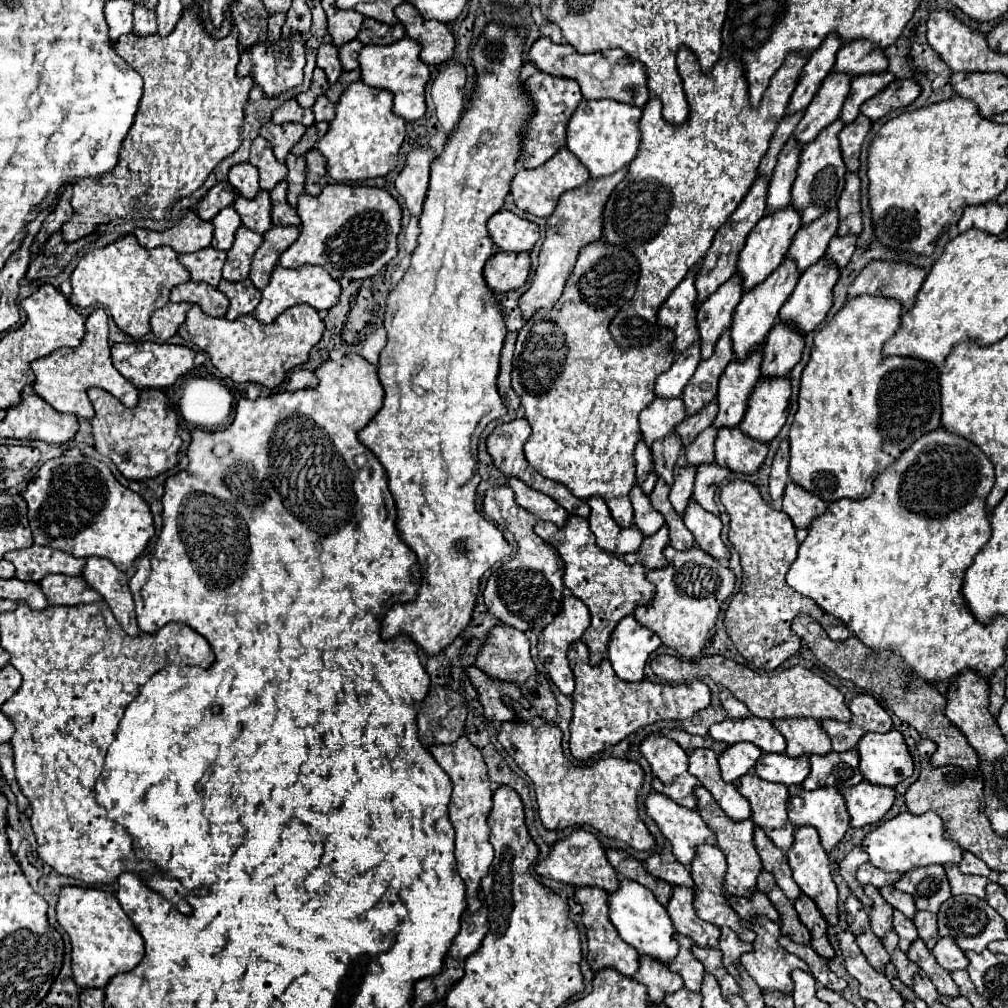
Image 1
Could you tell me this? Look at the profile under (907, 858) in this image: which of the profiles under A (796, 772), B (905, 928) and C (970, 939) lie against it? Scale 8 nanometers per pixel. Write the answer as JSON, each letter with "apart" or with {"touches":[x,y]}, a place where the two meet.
{"A":"apart","B":"apart","C":"apart"}

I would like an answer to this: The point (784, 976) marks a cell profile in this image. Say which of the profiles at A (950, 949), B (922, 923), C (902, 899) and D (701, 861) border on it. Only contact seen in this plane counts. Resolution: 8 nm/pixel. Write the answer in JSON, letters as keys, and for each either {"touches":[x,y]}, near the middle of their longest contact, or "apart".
{"A":"apart","B":"apart","C":"apart","D":{"touches":[754,932]}}

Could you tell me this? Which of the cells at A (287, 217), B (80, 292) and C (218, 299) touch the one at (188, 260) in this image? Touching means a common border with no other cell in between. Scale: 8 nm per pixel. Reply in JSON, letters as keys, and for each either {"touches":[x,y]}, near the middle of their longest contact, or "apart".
{"A":"apart","B":{"touches":[184,266]},"C":{"touches":[204,282]}}

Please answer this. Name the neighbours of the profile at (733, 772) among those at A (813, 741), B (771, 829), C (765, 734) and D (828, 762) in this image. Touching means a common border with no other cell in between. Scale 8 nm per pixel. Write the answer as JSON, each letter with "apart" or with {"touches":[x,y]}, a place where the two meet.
{"A":"apart","B":{"touches":[743,776]},"C":{"touches":[748,742]},"D":"apart"}

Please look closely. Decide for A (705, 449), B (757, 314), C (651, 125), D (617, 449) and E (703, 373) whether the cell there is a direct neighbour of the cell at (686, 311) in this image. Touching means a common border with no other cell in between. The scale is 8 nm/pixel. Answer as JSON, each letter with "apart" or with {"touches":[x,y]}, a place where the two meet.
{"A":"apart","B":"apart","C":{"touches":[670,294]},"D":{"touches":[671,340]},"E":"apart"}

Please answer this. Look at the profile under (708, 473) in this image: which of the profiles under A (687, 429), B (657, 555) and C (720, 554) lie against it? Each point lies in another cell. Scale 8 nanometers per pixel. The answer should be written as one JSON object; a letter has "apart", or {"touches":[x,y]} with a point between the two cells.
{"A":"apart","B":"apart","C":{"touches":[703,508]}}

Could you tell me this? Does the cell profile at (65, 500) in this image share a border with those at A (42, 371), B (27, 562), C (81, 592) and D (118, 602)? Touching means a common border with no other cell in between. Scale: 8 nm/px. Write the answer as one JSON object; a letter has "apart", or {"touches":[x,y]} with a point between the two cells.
{"A":"apart","B":{"touches":[60,550]},"C":"apart","D":{"touches":[110,562]}}

